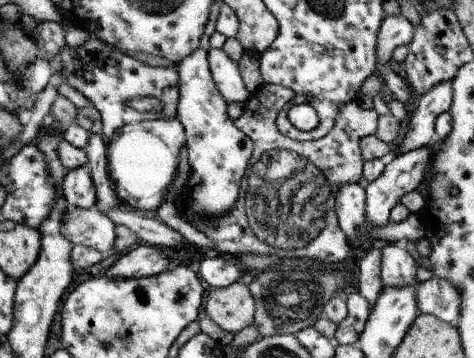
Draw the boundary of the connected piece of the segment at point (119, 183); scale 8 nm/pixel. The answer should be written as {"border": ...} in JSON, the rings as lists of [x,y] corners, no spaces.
{"border":[[[177,117],[143,120],[118,129],[107,149],[110,178],[121,203],[145,214],[155,214],[177,175],[181,148],[186,145],[185,130]]]}

